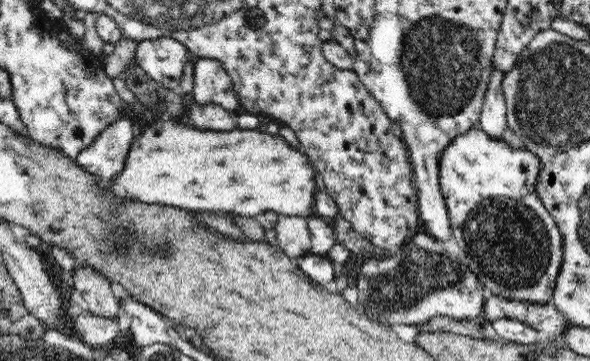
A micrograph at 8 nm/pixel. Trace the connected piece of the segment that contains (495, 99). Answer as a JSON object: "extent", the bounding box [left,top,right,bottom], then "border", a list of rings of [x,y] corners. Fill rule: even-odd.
{"extent":[479,64,507,140],"border":[[[493,64],[493,70],[490,72],[490,83],[488,83],[488,89],[486,91],[486,95],[484,95],[484,101],[483,101],[483,108],[482,113],[480,115],[479,121],[480,125],[482,126],[482,130],[486,132],[486,134],[490,134],[490,137],[498,138],[498,140],[502,139],[502,133],[504,133],[504,130],[507,128],[507,107],[506,107],[506,100],[504,99],[503,90],[502,88],[502,81],[504,80],[506,73],[503,71],[499,71],[499,69],[494,69]]]}

